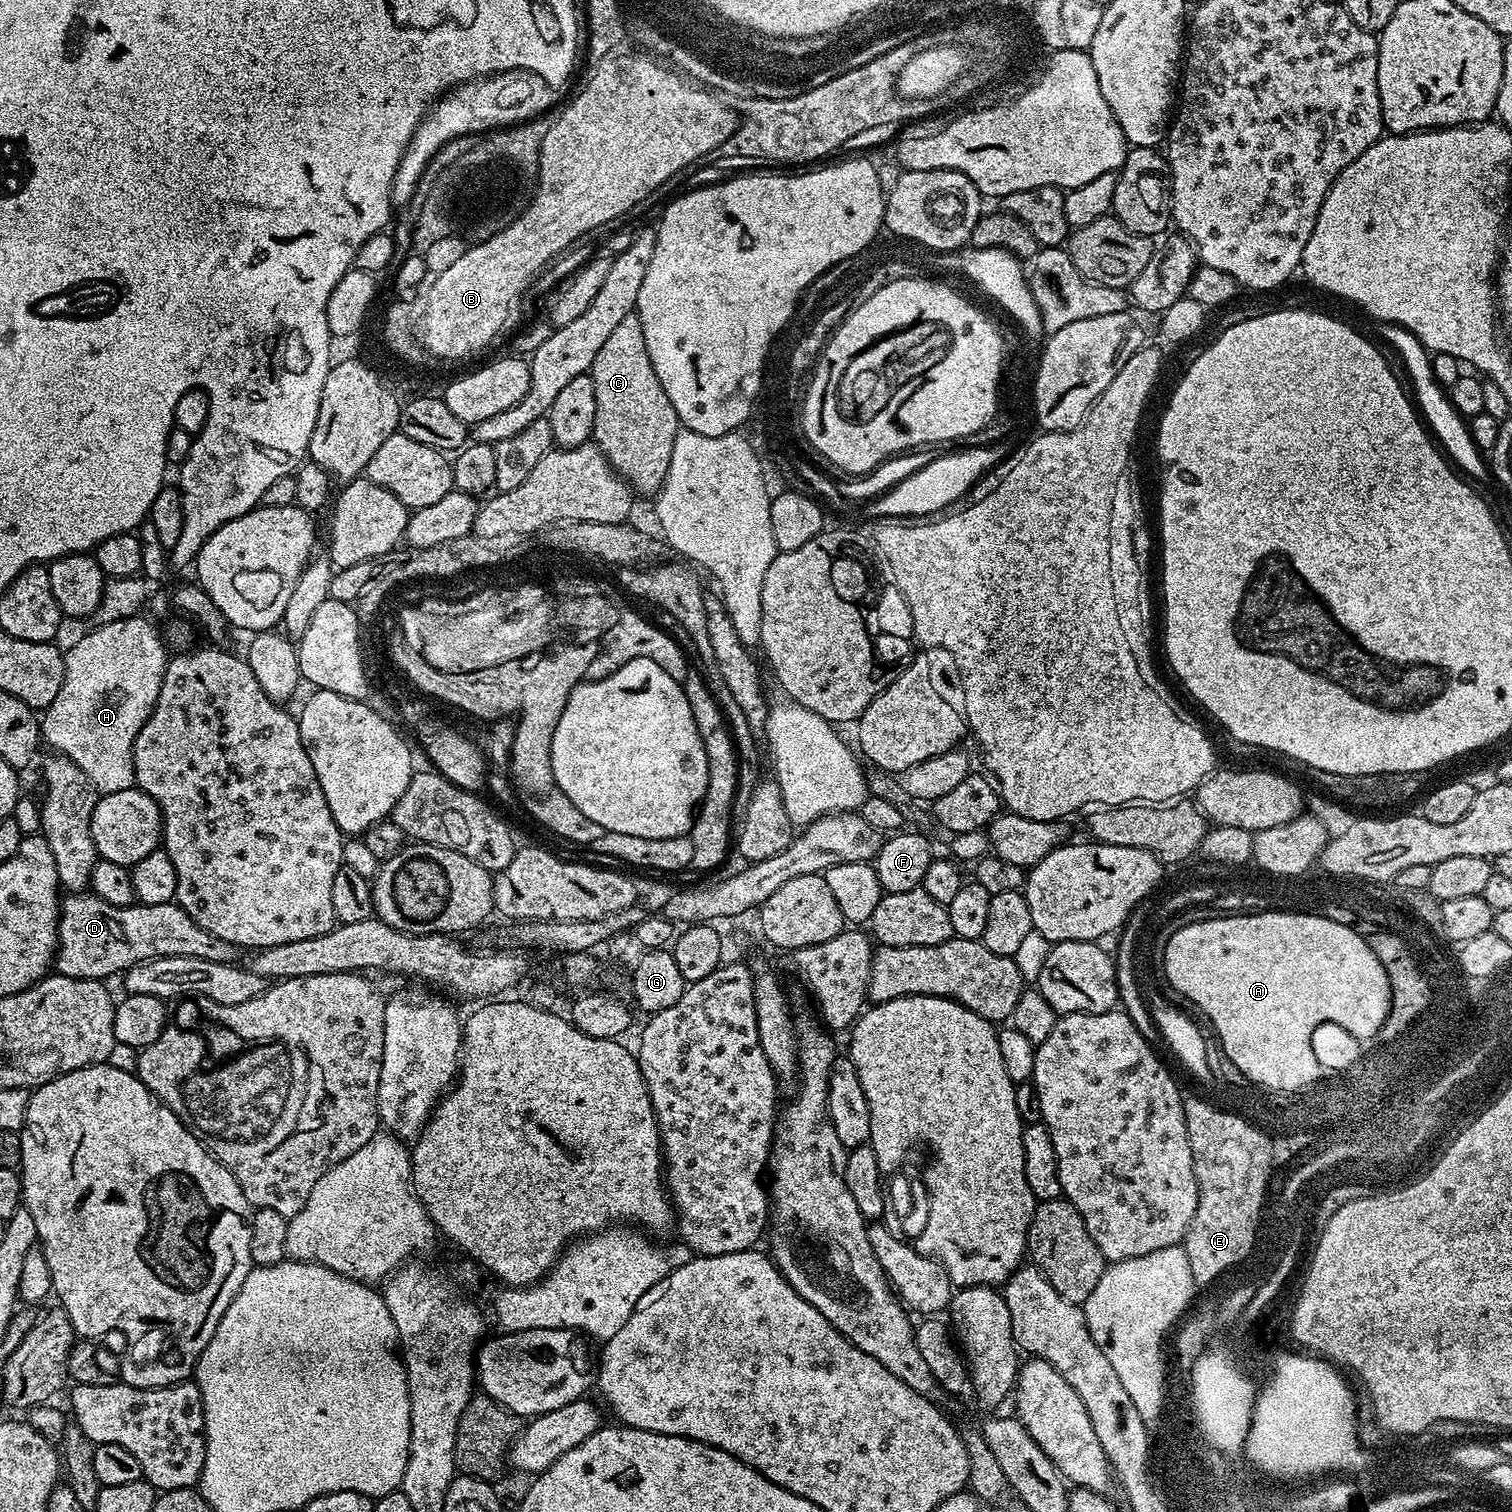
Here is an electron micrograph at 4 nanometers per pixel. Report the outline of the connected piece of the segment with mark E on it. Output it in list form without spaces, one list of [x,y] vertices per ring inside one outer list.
[[[1184,1096],[1184,1113],[1186,1114],[1186,1134],[1190,1142],[1190,1154],[1194,1158],[1194,1178],[1198,1186],[1198,1206],[1196,1217],[1188,1228],[1182,1241],[1186,1258],[1190,1258],[1190,1274],[1200,1281],[1209,1280],[1227,1264],[1240,1260],[1248,1252],[1253,1236],[1253,1224],[1256,1224],[1257,1208],[1260,1208],[1261,1192],[1264,1179],[1272,1173],[1270,1170],[1269,1145],[1265,1136],[1253,1131],[1241,1120],[1232,1116],[1221,1116],[1218,1106],[1203,1100],[1200,1096]]]

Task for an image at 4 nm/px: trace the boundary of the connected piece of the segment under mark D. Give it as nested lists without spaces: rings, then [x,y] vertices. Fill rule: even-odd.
[[[87,891],[65,895],[60,902],[54,968],[62,976],[107,981],[108,976],[119,977],[138,962],[154,958],[181,956],[230,964],[236,955],[236,945],[202,930],[175,902],[158,906],[133,902],[127,908],[119,908]]]

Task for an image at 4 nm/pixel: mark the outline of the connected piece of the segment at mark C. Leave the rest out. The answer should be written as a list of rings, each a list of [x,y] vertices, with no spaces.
[[[633,314],[622,318],[621,324],[612,331],[608,341],[602,345],[602,350],[598,350],[597,356],[594,357],[590,375],[594,382],[594,406],[596,407],[594,410],[594,426],[592,427],[591,439],[600,447],[604,457],[608,459],[613,472],[617,472],[628,483],[633,493],[640,495],[641,492],[642,495],[649,495],[648,497],[651,497],[653,494],[659,492],[660,487],[664,484],[666,474],[670,470],[670,454],[674,454],[674,442],[682,430],[682,425],[680,416],[674,410],[670,398],[666,398],[666,390],[662,390],[662,382],[658,382],[658,374],[654,374],[654,362],[650,362],[650,350],[646,350],[646,334],[642,334],[642,322],[639,315]]]

